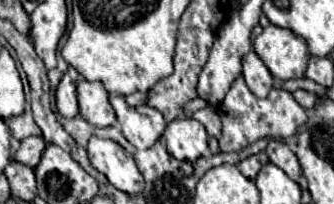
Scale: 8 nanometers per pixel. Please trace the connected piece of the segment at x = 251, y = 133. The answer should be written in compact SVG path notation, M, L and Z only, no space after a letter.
M239 75L225 101L219 105L219 117L221 117L221 139L219 147L221 151L241 151L243 147L255 143L261 137L275 137L275 139L285 139L291 137L305 121L307 121L307 111L293 99L291 93L283 89L271 89L265 99L255 97L249 87L245 85L243 77Z

